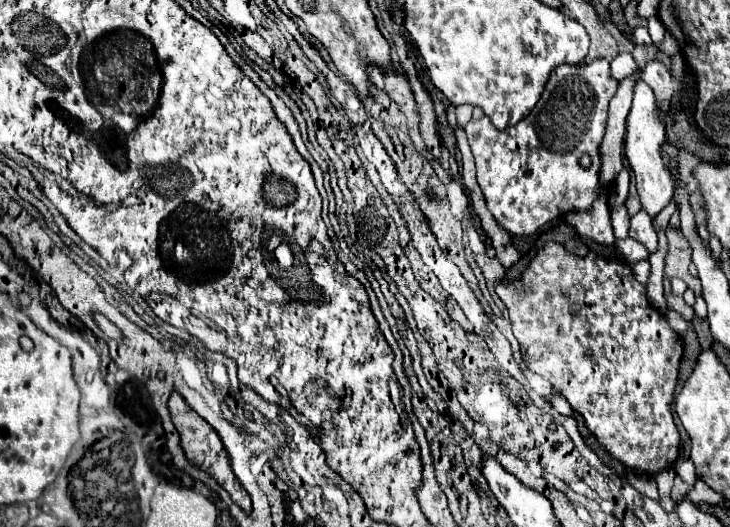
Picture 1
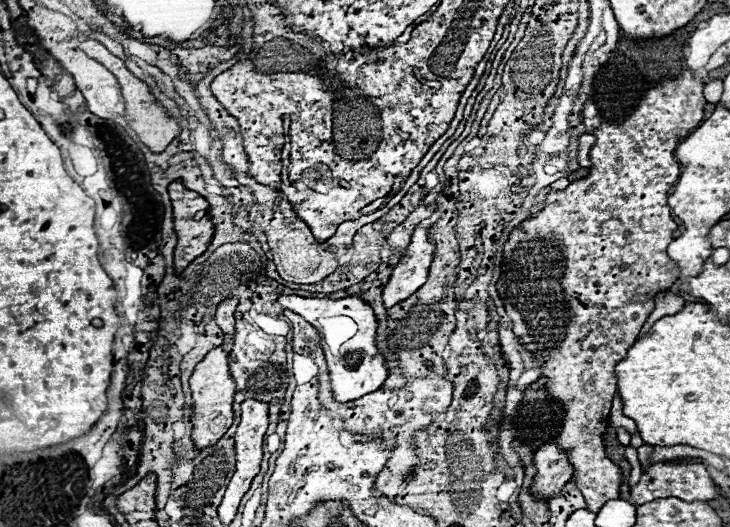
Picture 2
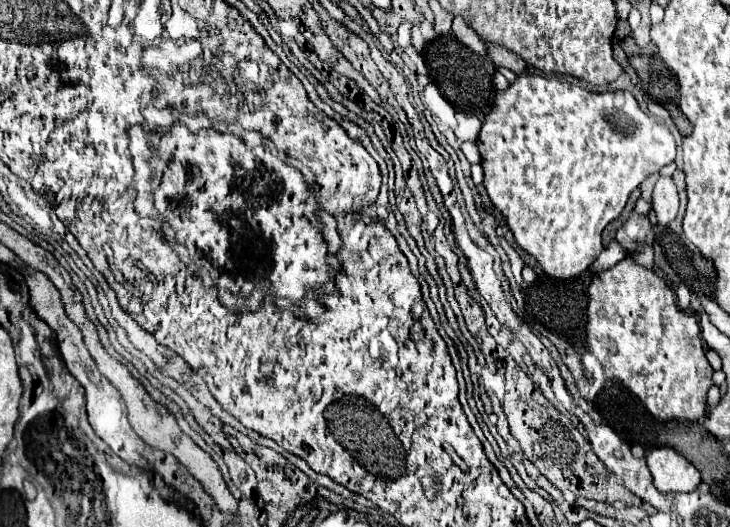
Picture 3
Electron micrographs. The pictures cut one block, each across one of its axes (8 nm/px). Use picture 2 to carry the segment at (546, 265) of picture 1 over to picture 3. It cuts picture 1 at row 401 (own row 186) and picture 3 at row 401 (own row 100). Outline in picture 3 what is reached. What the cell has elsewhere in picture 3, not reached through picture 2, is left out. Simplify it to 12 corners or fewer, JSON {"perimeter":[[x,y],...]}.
{"perimeter":[[624,258],[588,286],[586,346],[660,422],[700,420],[696,312]]}

